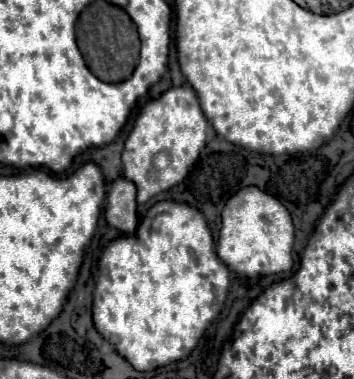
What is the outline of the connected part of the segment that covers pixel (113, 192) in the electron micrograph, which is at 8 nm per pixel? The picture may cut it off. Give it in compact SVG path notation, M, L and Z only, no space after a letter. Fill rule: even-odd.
M118 178L108 190L106 200L106 220L112 228L124 234L134 234L138 226L136 218L136 186L130 180Z

